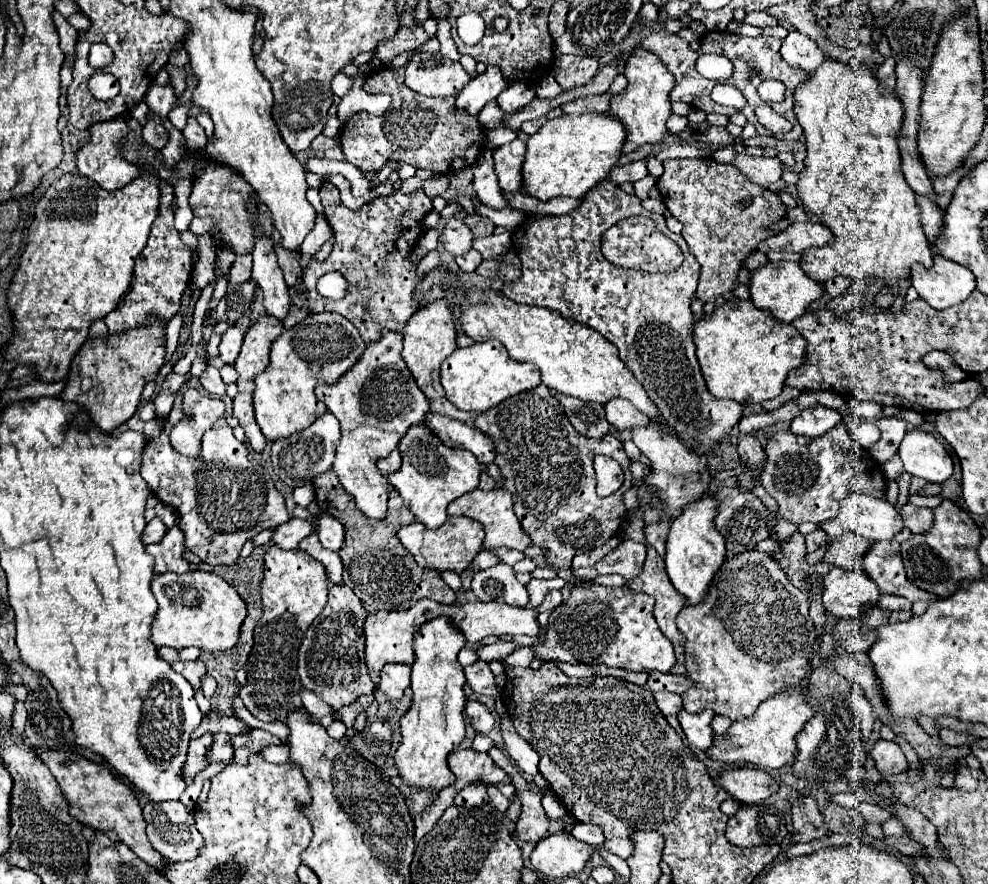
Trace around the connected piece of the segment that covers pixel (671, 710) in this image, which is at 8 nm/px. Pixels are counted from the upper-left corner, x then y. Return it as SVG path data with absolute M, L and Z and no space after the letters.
M656 693L654 699L664 715L678 715L682 711L682 697L676 693Z

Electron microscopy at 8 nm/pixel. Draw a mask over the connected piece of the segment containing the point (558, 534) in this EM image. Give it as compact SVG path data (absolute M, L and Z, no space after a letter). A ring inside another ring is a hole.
M542 383L530 391L512 395L506 401L502 401L500 405L480 413L474 427L494 439L494 443L496 443L496 461L494 463L500 467L500 471L506 479L502 487L506 487L514 495L514 511L522 523L522 529L530 535L532 545L546 549L544 559L548 561L548 565L552 565L554 569L568 569L572 565L574 555L586 553L594 547L600 547L610 537L614 537L618 533L618 529L626 517L622 493L632 487L632 473L630 473L632 461L626 457L622 441L618 441L614 435L606 435L604 439L588 439L588 437L580 435L568 421L556 395ZM594 455L608 455L622 465L624 483L618 491L620 495L610 495L604 499L596 495L596 485L594 485L596 479L594 479L594 467L592 467Z

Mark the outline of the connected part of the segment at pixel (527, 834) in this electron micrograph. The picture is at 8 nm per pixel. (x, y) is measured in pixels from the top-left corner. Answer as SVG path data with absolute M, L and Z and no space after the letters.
M494 745L488 751L488 755L494 759L494 763L500 769L504 769L510 775L512 785L516 787L516 795L522 801L522 815L516 823L514 835L522 841L532 841L532 843L540 841L548 833L548 825L550 825L550 819L541 803L544 793L534 783L524 781L518 767L510 761L510 757L498 745Z

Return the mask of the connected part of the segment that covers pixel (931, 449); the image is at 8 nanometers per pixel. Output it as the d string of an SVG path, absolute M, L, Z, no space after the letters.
M920 429L906 433L898 455L906 473L922 477L928 483L944 483L954 473L954 463L946 447L932 433Z

